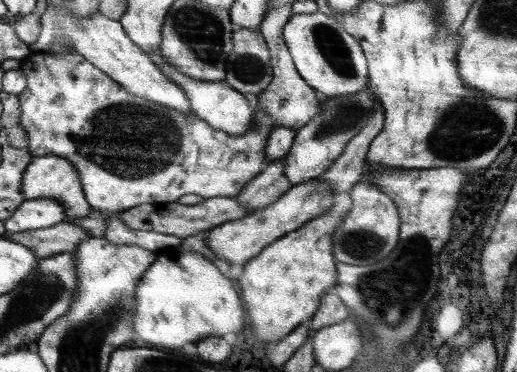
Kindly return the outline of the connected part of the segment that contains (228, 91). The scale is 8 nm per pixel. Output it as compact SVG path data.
M159 50L150 53L150 56L152 56L154 62L158 64L158 69L160 69L170 81L175 82L184 91L186 99L188 99L188 103L190 103L192 113L200 118L202 124L210 125L212 128L215 128L215 130L227 132L232 136L240 136L248 129L251 129L255 109L252 98L245 96L240 91L234 90L230 85L226 84L226 82L192 80L192 78L184 76L176 66L172 66L170 62L163 60L163 56Z

